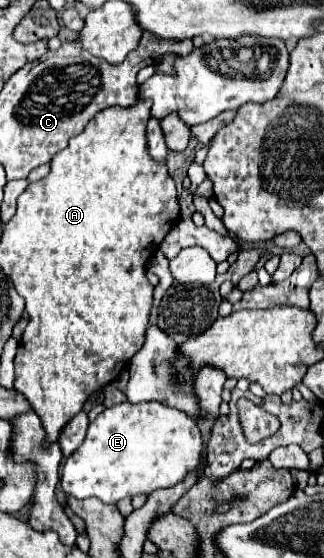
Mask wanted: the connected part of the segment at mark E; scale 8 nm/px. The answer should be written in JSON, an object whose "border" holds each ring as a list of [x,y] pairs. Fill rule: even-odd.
{"border":[[[123,402],[117,406],[107,408],[89,424],[87,436],[83,444],[65,460],[61,470],[61,488],[67,496],[75,496],[79,500],[95,496],[101,502],[115,504],[127,496],[139,496],[139,494],[151,494],[157,488],[169,488],[179,482],[189,472],[197,472],[199,476],[203,470],[195,470],[203,460],[203,436],[195,424],[193,418],[183,414],[181,410],[175,410],[171,406],[163,406],[161,402]]]}

